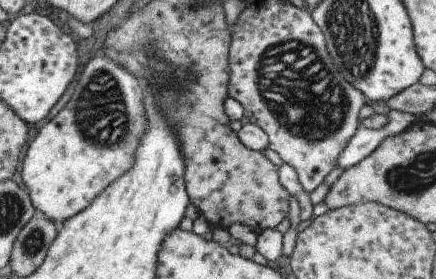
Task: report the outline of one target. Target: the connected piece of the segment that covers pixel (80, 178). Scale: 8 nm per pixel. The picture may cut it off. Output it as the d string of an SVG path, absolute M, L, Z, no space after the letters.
M99 53L86 62L80 79L72 81L72 85L68 84L68 93L64 93L60 109L48 117L48 122L42 125L24 153L20 179L25 185L34 212L42 213L51 222L66 221L86 209L102 193L102 189L108 187L108 183L132 167L132 153L146 127L138 85L141 85L138 78Z

